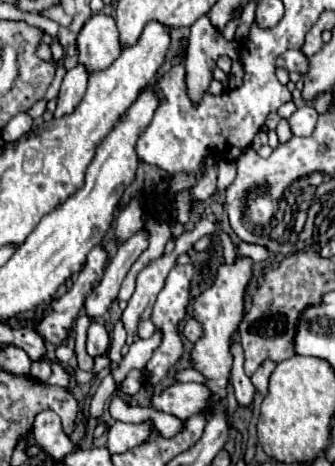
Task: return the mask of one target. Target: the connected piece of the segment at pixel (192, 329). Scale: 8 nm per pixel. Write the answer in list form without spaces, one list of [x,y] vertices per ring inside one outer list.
[[[188,317],[186,323],[184,323],[184,329],[182,329],[182,335],[184,335],[188,341],[196,343],[196,339],[200,339],[200,335],[202,335],[200,323],[196,323],[192,317]]]

